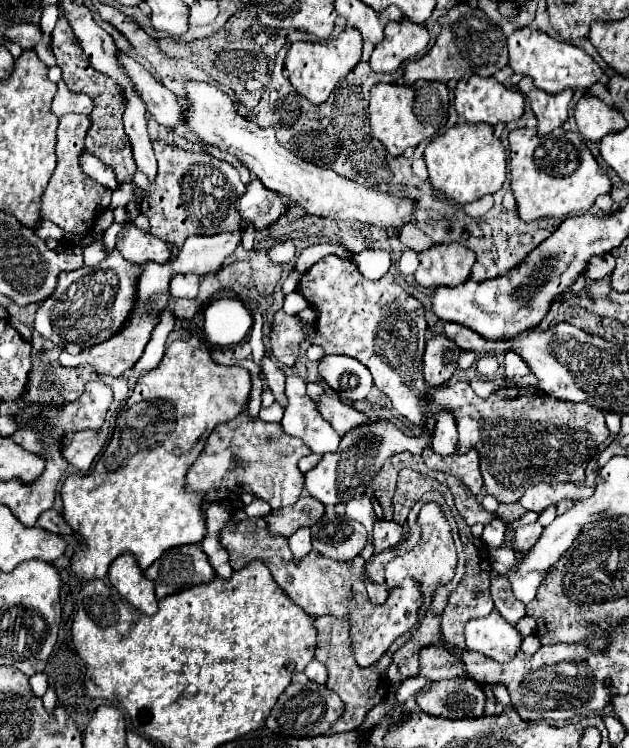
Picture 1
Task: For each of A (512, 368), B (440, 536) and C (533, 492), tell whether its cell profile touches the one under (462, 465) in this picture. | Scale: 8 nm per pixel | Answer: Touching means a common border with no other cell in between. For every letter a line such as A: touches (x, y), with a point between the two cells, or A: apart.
A: apart
B: apart
C: apart

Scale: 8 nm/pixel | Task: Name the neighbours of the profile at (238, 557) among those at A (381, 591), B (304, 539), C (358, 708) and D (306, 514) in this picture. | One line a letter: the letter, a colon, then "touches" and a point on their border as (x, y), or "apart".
A: touches (368, 593)
B: touches (293, 555)
C: touches (350, 640)
D: touches (269, 530)

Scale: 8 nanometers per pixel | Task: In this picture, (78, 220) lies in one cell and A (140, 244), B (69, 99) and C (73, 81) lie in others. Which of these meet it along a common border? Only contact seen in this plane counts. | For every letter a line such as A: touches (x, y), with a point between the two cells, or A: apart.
A: apart
B: touches (74, 113)
C: touches (87, 132)

